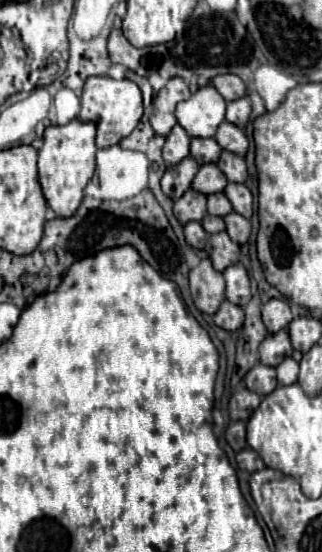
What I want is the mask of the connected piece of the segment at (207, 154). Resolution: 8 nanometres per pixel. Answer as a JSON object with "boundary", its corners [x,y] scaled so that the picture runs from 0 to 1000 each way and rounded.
{"boundary":[[[596,252],[590,259],[590,281],[615,292],[615,299],[634,295],[671,295],[683,284],[689,270],[677,266],[677,259],[665,252]]]}

